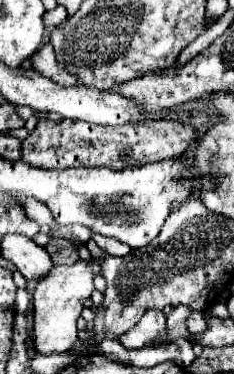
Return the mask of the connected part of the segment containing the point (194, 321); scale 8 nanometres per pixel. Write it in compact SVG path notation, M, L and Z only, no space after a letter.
M193 313L189 319L187 319L187 327L189 327L189 333L201 333L201 331L207 331L207 323L203 319L203 313Z

